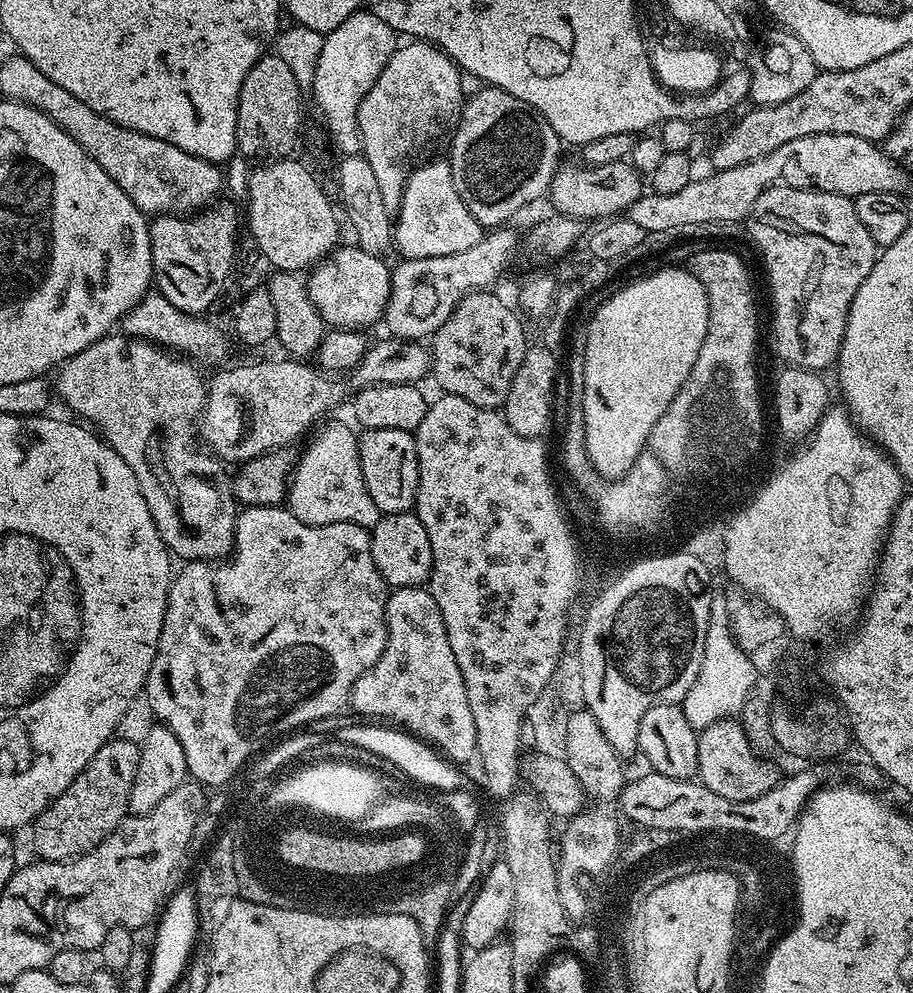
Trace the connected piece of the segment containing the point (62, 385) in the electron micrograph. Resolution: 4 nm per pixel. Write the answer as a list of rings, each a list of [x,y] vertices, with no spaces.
[[[109,334],[104,336],[98,342],[91,344],[86,350],[74,354],[69,360],[65,360],[63,364],[59,365],[58,371],[55,373],[55,376],[57,375],[56,384],[54,380],[55,395],[59,399],[61,396],[68,403],[69,410],[77,412],[81,416],[77,416],[81,421],[87,422],[93,429],[98,430],[99,435],[120,455],[122,462],[126,462],[126,466],[130,466],[130,470],[134,470],[134,474],[140,483],[142,498],[146,498],[146,506],[158,526],[158,534],[173,557],[179,558],[181,556],[181,561],[184,562],[191,562],[193,560],[223,561],[225,558],[231,556],[232,547],[236,541],[238,504],[232,495],[229,481],[227,479],[225,481],[223,480],[225,465],[198,443],[197,424],[206,407],[208,398],[205,377],[200,377],[201,369],[193,361],[175,352],[170,352],[167,348],[161,348],[159,344],[154,344],[150,340],[129,338],[124,334],[119,334],[120,336],[116,335]]]

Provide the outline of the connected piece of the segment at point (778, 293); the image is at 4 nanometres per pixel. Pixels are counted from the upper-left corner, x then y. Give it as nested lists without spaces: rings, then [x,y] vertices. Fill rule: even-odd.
[[[773,186],[754,202],[746,221],[748,232],[764,259],[768,271],[768,288],[772,291],[772,332],[776,335],[776,352],[785,365],[809,368],[811,372],[831,369],[840,356],[838,346],[846,330],[850,302],[858,294],[858,286],[866,282],[866,274],[874,266],[878,249],[874,238],[866,234],[866,226],[858,218],[855,203],[847,196],[833,192],[813,192],[810,188]],[[804,344],[832,344],[832,348],[804,348]]]

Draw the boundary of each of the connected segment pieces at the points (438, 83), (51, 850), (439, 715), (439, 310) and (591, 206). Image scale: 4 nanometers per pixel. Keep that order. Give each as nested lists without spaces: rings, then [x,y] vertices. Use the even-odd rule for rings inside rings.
[[[427,42],[404,43],[397,47],[390,62],[386,62],[382,74],[378,74],[378,82],[370,86],[366,98],[362,98],[356,115],[360,131],[359,151],[374,170],[383,205],[391,214],[399,209],[408,173],[412,171],[417,162],[425,159],[424,151],[435,142],[436,127],[446,123],[452,115],[453,119],[463,109],[466,99],[462,94],[461,69],[457,68],[455,62],[441,48]]]
[[[108,740],[94,754],[94,758],[76,775],[74,782],[58,798],[54,798],[48,809],[36,817],[32,828],[35,845],[40,860],[75,860],[77,856],[86,856],[108,837],[112,831],[129,815],[128,803],[130,790],[134,786],[136,771],[140,765],[140,744],[132,740]]]
[[[427,587],[398,588],[388,597],[384,621],[388,627],[388,641],[382,650],[382,658],[369,672],[362,674],[352,687],[350,708],[357,712],[357,717],[371,718],[376,722],[387,722],[399,726],[407,733],[427,741],[432,748],[439,750],[448,760],[463,762],[477,755],[474,714],[470,714],[470,702],[466,702],[466,682],[462,682],[462,670],[450,650],[450,638]]]
[[[502,226],[483,235],[470,250],[438,258],[406,258],[399,261],[400,264],[391,271],[390,298],[382,317],[383,323],[388,323],[392,331],[389,333],[399,341],[420,342],[430,338],[446,322],[464,296],[494,286],[492,284],[511,262],[517,246],[517,236],[510,228]]]
[[[617,162],[615,164],[579,167],[575,168],[574,165],[565,163],[556,169],[556,173],[552,178],[550,197],[552,196],[552,204],[556,207],[555,211],[561,216],[569,216],[571,220],[579,220],[581,222],[587,222],[587,220],[603,222],[609,218],[615,218],[627,213],[628,207],[636,200],[639,200],[642,195],[642,189],[640,189],[641,173],[633,168],[631,163]]]

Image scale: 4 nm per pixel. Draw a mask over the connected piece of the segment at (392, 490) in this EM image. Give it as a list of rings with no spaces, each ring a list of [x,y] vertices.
[[[365,429],[358,438],[359,462],[370,498],[383,515],[406,512],[415,507],[417,496],[417,448],[413,433],[402,430]]]

